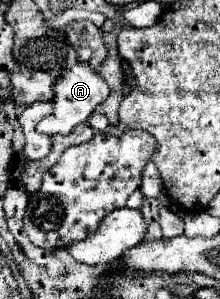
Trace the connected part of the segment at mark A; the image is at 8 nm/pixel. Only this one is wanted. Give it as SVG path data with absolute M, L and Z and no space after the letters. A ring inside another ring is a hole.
M75 63L75 65L67 65L59 77L59 83L55 85L55 97L53 97L53 113L43 117L37 125L37 131L43 135L67 135L71 133L71 129L79 123L85 123L91 113L107 99L109 95L109 87L105 83L103 77L99 77L95 73L93 67L87 67L87 63Z

